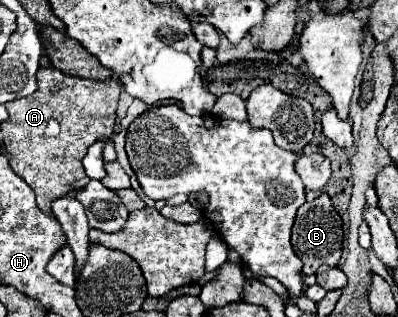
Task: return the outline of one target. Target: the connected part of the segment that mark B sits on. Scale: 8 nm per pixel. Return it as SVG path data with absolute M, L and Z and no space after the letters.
M321 193L317 199L301 205L301 209L297 211L297 217L295 217L291 243L293 243L293 251L303 261L305 275L315 275L317 267L323 263L329 267L339 265L341 245L343 245L343 221L341 221L339 213L335 211L335 207L331 205L331 199L327 193Z

